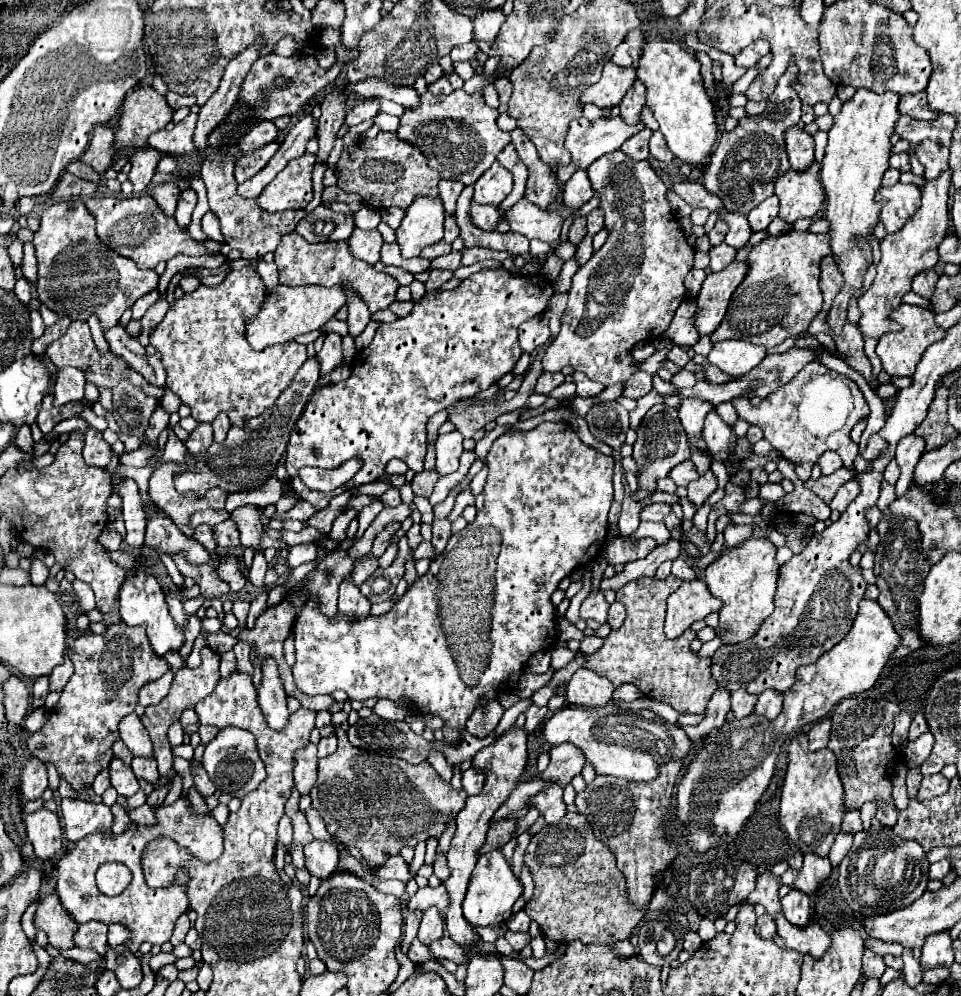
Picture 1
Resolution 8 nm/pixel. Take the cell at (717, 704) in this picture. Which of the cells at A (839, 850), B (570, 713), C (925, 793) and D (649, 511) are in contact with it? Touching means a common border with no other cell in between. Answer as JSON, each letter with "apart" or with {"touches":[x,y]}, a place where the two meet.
{"A":"apart","B":{"touches":[686,734]},"C":"apart","D":"apart"}

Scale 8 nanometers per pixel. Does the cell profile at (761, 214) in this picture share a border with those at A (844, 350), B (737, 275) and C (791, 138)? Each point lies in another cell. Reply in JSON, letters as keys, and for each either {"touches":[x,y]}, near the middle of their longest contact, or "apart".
{"A":"apart","B":"apart","C":"apart"}

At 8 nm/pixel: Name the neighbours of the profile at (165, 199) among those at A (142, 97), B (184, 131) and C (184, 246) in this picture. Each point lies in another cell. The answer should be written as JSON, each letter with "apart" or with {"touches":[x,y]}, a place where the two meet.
{"A":"apart","B":"apart","C":{"touches":[161,208]}}

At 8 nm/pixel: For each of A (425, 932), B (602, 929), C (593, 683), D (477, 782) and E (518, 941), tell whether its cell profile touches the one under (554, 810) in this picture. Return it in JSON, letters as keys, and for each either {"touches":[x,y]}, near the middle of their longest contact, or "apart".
{"A":"apart","B":{"touches":[558,821]},"C":"apart","D":"apart","E":"apart"}

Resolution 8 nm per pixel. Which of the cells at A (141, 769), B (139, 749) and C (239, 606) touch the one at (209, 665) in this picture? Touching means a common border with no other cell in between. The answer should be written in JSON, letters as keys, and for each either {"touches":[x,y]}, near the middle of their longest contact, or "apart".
{"A":{"touches":[156,766]},"B":{"touches":[148,734]},"C":"apart"}

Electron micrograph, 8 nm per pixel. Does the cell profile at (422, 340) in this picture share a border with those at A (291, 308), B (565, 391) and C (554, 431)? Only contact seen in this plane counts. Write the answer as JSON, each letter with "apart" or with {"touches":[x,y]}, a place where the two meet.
{"A":"apart","B":"apart","C":"apart"}

